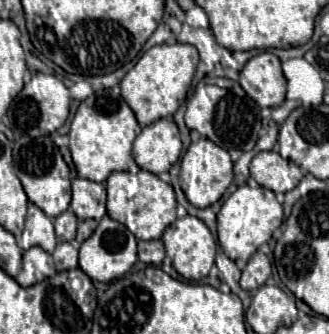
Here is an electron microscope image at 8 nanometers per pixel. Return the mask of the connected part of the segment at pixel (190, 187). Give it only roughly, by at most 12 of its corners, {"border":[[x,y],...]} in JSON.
{"border":[[209,139],[181,159],[191,205],[217,203],[233,181],[233,161]]}

